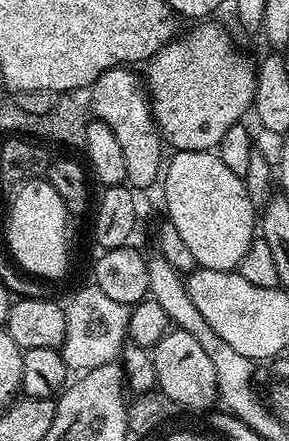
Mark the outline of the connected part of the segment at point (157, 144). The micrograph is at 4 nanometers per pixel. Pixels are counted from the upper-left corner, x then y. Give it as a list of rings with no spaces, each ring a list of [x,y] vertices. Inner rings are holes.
[[[131,67],[110,69],[97,75],[95,82],[89,86],[91,93],[91,109],[94,120],[105,123],[109,131],[117,139],[125,155],[126,184],[132,190],[147,189],[151,184],[158,182],[161,170],[165,165],[165,142],[159,136],[159,129],[155,126],[155,117],[151,114],[151,99],[147,96],[145,81],[142,76],[135,74]]]

